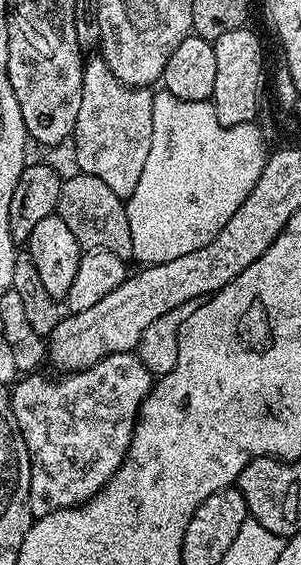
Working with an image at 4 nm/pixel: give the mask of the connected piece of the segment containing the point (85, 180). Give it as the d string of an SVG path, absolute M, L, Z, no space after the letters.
M74 172L74 175L63 177L58 201L58 215L68 224L72 236L82 245L83 251L103 250L112 252L112 256L120 256L123 260L134 258L132 248L132 228L128 224L126 203L104 180L91 174Z

